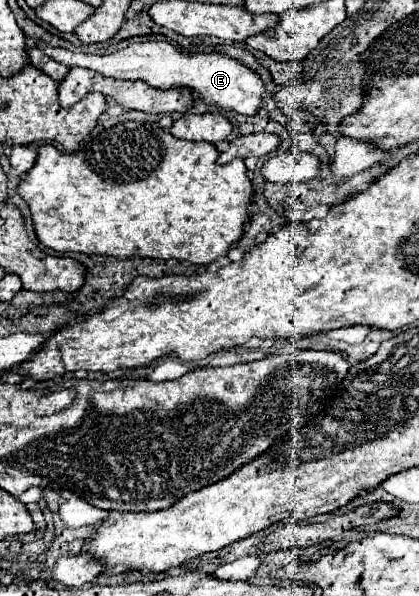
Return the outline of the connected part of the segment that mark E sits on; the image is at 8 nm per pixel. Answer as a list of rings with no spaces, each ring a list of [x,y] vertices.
[[[43,42],[37,44],[49,58],[55,62],[61,62],[65,66],[81,66],[91,68],[103,76],[113,76],[119,80],[145,80],[153,88],[179,88],[187,86],[193,92],[197,92],[207,104],[213,104],[217,108],[235,110],[239,114],[251,116],[261,110],[263,102],[263,82],[261,78],[249,70],[247,66],[239,64],[237,60],[231,60],[223,54],[189,54],[183,50],[177,50],[169,42],[145,42],[145,44],[129,44],[127,48],[113,52],[109,56],[95,56],[95,54],[75,54],[65,48],[51,48]]]

